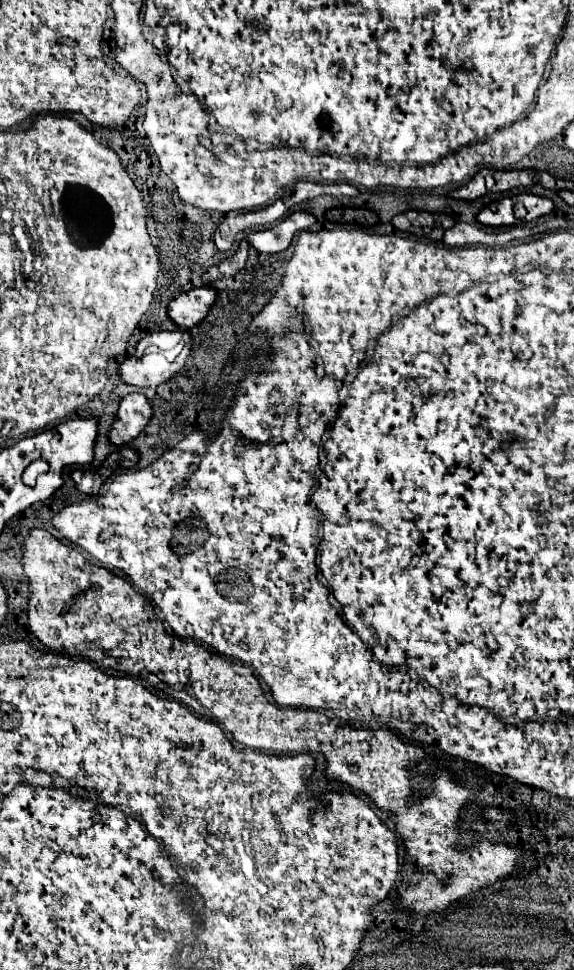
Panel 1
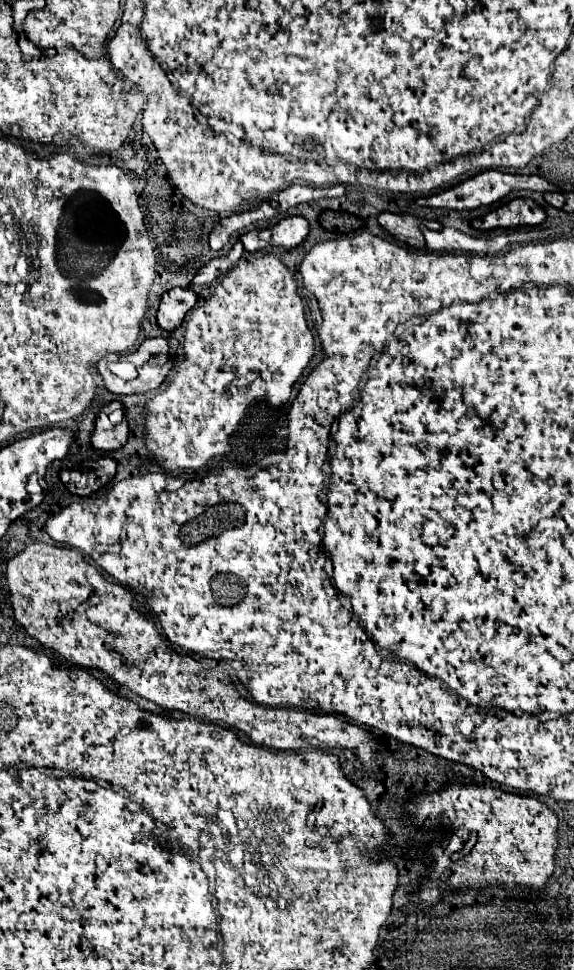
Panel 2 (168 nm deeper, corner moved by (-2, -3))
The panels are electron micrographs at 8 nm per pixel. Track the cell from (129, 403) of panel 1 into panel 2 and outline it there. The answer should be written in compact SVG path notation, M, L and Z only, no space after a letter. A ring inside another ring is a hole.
M110 401L106 403L98 415L96 415L96 427L90 435L90 445L94 449L100 449L100 451L116 451L120 449L126 439L128 439L128 423L126 421L120 421L116 425L112 425L108 421L108 415L114 411L114 409L122 409L122 403L118 401Z

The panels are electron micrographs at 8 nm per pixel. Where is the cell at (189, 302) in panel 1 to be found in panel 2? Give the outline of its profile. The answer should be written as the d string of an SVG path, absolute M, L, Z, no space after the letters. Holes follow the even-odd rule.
M170 289L162 295L160 307L158 307L158 327L164 331L174 331L184 321L184 315L194 307L196 293L190 289Z

